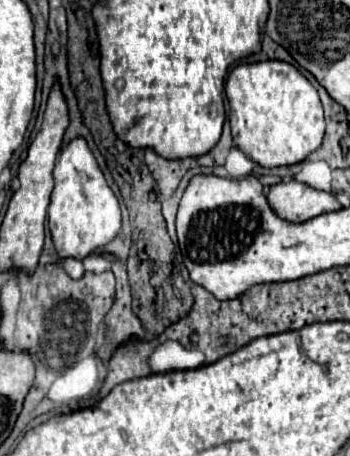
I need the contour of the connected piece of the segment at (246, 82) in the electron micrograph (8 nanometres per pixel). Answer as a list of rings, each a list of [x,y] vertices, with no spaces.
[[[263,61],[237,65],[225,83],[233,143],[261,167],[287,167],[305,161],[325,133],[317,89],[289,63]]]

